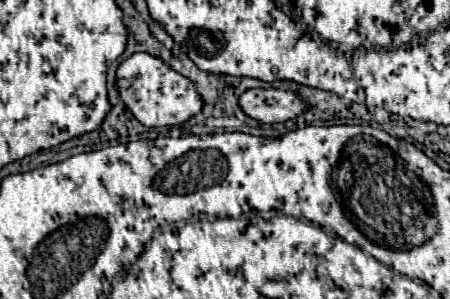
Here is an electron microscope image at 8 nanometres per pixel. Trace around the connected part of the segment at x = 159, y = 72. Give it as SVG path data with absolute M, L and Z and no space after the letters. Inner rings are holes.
M134 53L120 63L116 69L116 89L130 113L146 127L180 125L202 109L194 83L148 53Z

